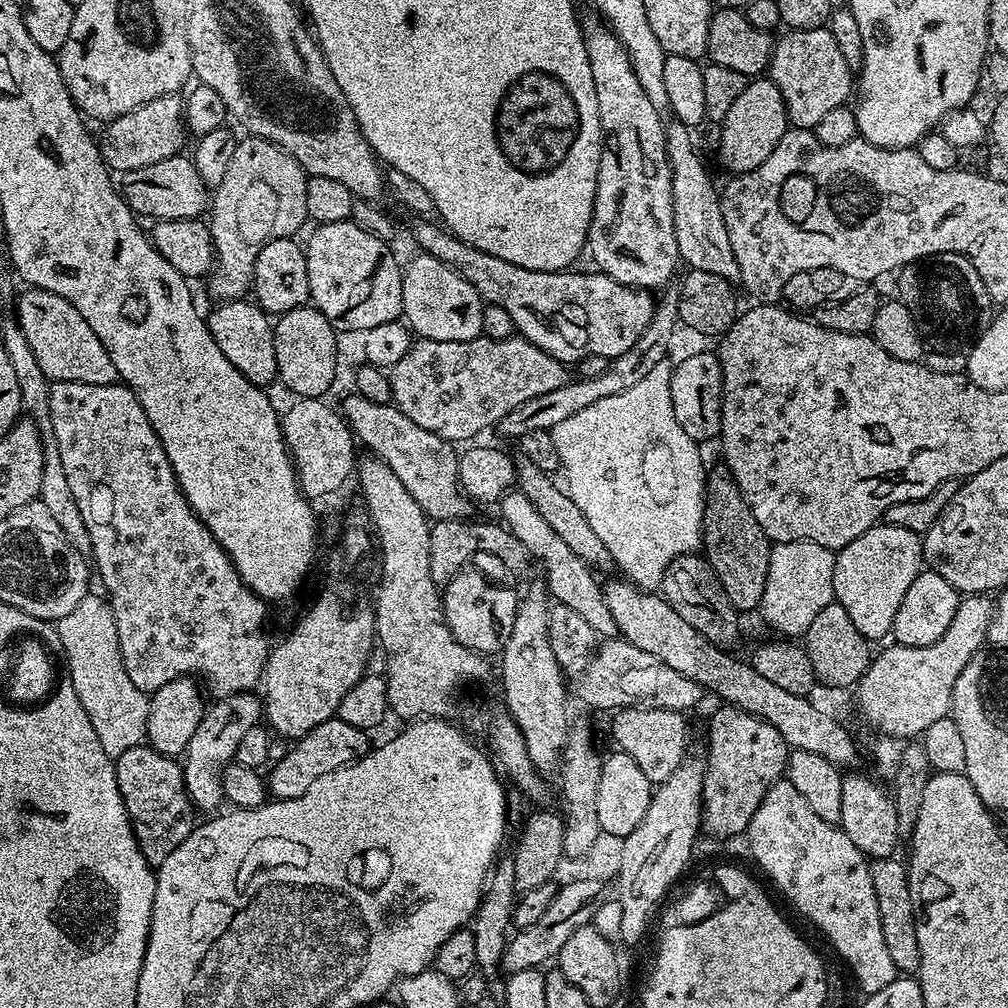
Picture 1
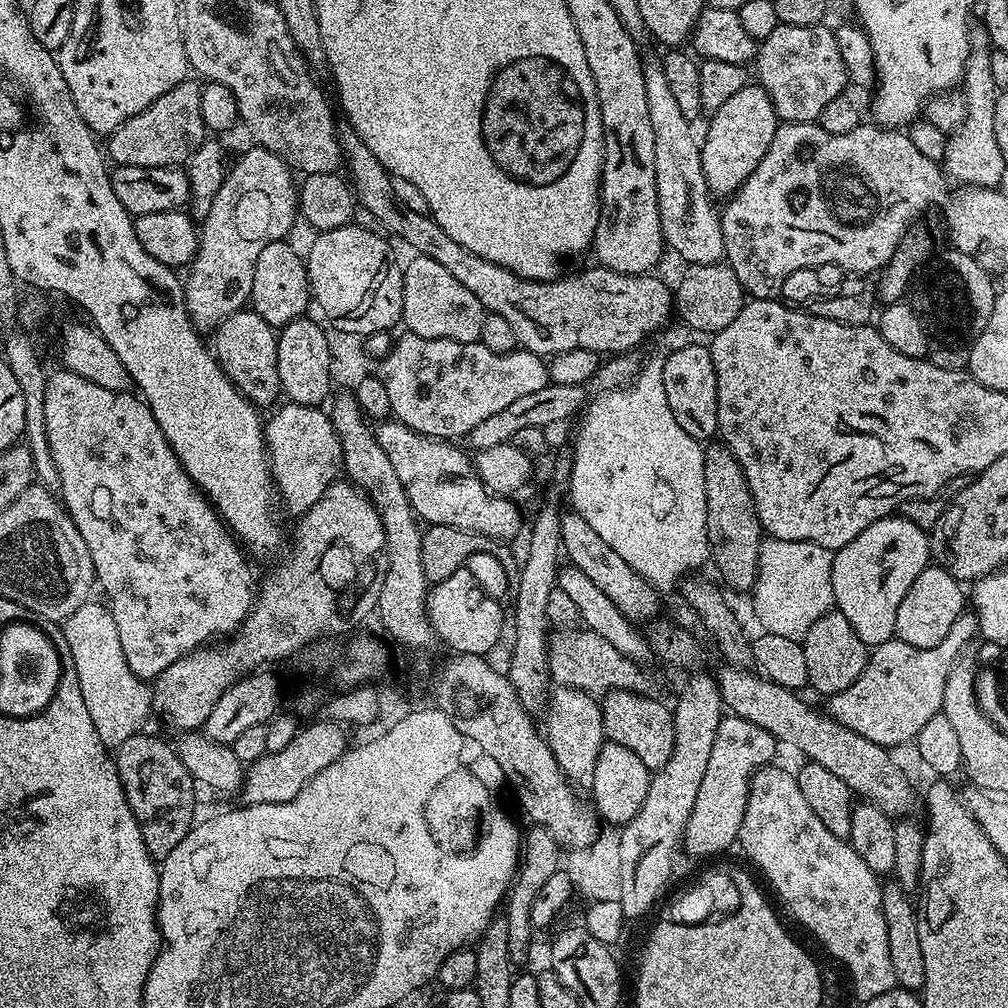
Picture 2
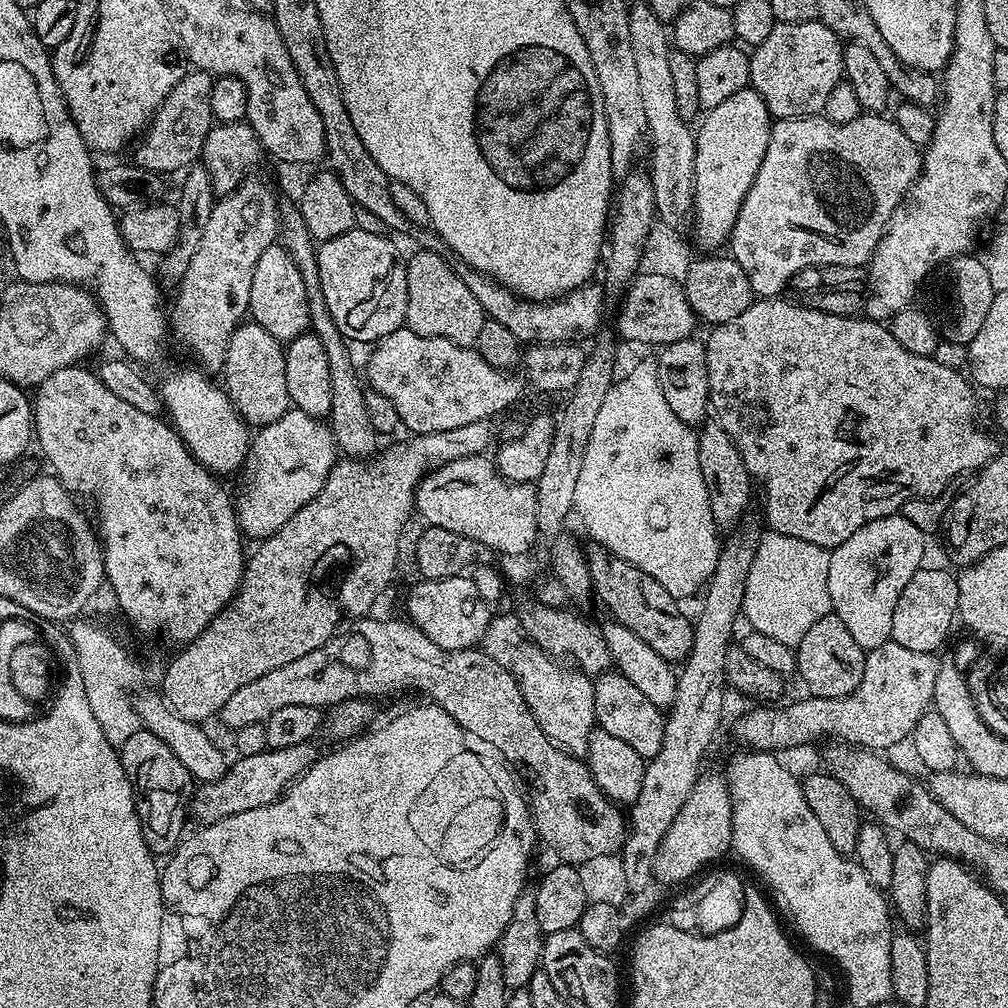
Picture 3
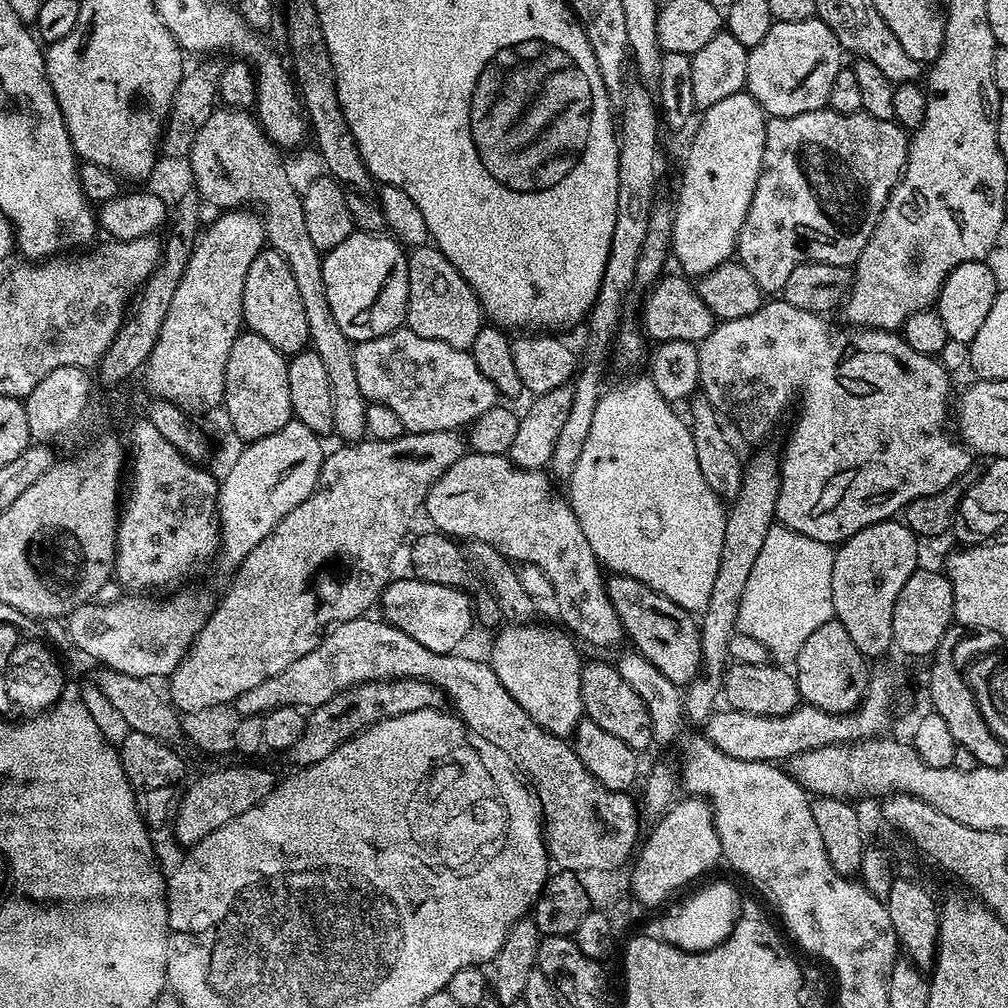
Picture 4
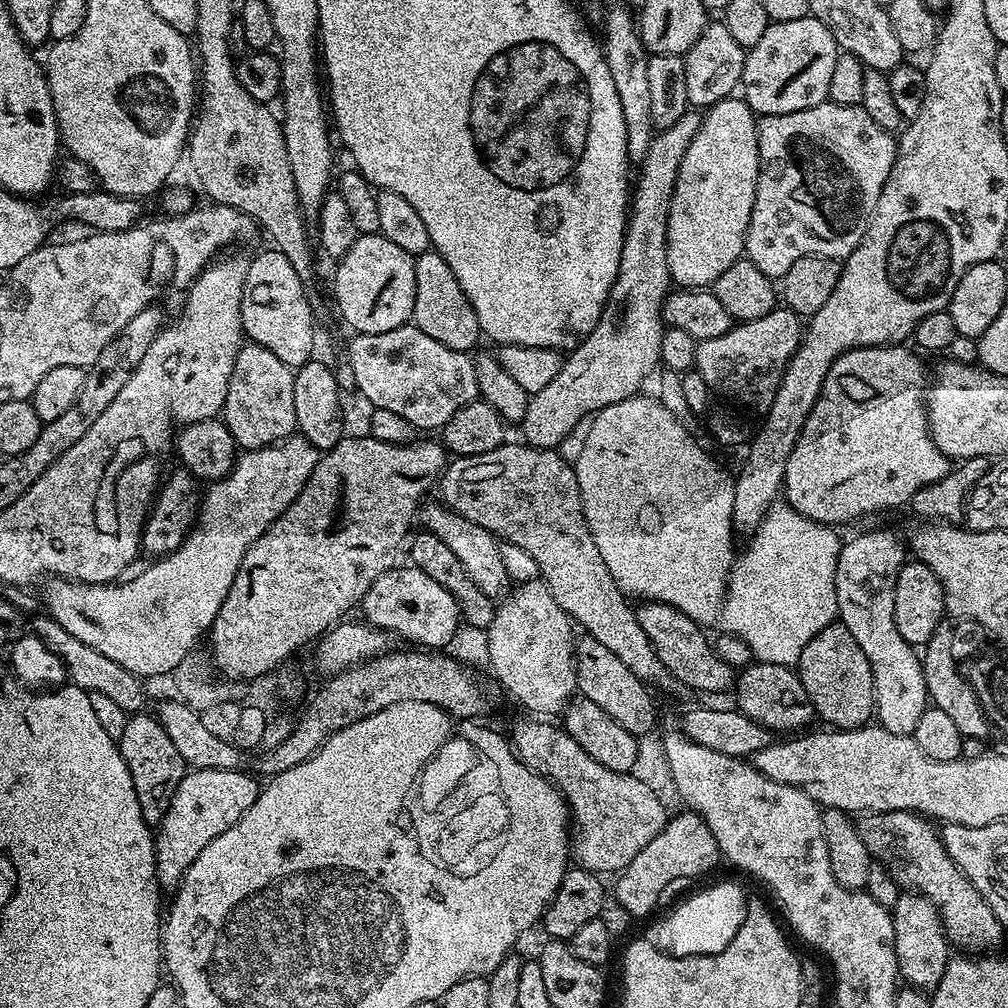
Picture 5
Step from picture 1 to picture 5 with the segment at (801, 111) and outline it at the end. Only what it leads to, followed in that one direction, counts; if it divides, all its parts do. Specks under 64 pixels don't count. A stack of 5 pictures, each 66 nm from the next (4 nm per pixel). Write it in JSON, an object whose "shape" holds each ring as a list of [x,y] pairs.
{"shape":[[[809,14],[802,18],[794,18],[794,22],[769,23],[766,34],[754,47],[747,49],[742,70],[742,99],[747,102],[757,117],[774,114],[794,114],[798,110],[806,110],[810,106],[818,106],[828,100],[830,78],[834,71],[834,62],[838,55],[838,45],[834,34],[821,20]]]}

